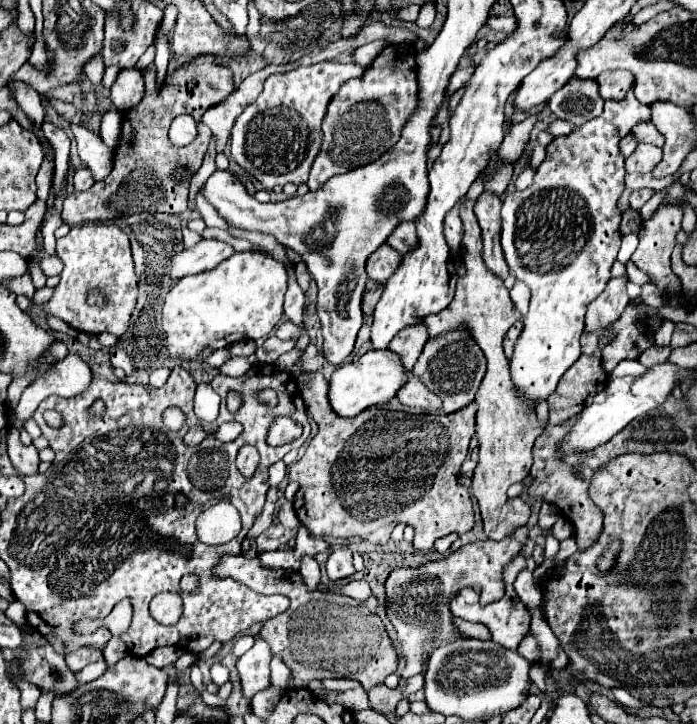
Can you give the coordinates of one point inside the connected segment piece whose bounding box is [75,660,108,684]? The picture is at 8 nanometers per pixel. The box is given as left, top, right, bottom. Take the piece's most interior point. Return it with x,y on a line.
94,670

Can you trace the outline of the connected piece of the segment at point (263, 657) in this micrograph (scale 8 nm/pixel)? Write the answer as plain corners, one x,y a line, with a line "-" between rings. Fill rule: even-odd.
256,639
254,647
236,661
242,695
246,699
252,699
254,693
260,693
270,685
270,661
272,651
262,639

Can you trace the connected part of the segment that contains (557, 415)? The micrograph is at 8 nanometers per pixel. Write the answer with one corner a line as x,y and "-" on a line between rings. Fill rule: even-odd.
580,355
578,361
562,375
558,389
546,399
550,407
550,423
562,423
578,415
608,381
602,361
596,355

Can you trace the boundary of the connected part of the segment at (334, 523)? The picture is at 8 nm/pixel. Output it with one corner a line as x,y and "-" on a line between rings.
310,373
308,387
302,391
304,405
312,419
318,423
318,433
308,443
308,449
302,459
298,459
290,471
288,479
298,483
294,495
294,511
300,523
314,537
344,537
344,539
366,539
376,545
386,545
392,529
398,523
412,525
416,531
414,547
428,551
434,547
434,541
450,533
466,533
474,527
474,509
470,493
464,485
456,481
456,471
468,455
468,443
474,435
474,413
476,403
472,401
466,409
458,413
402,413
382,407
370,407
356,417
338,417
330,409
328,401
328,381
322,373

